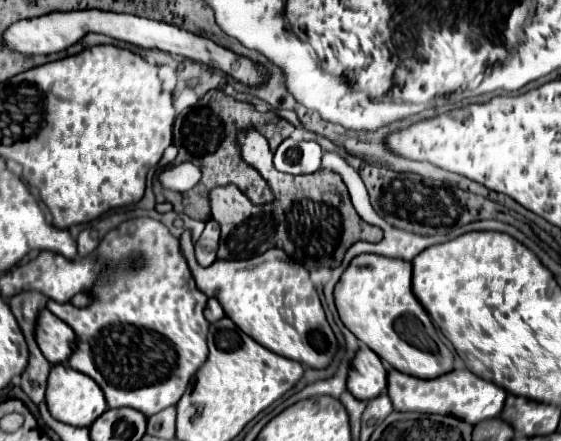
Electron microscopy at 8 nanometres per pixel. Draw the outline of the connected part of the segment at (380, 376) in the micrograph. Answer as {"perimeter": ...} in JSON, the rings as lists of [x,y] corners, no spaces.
{"perimeter":[[[361,345],[351,361],[347,389],[351,391],[353,397],[369,401],[377,397],[385,387],[387,387],[387,371],[383,369],[381,359],[369,347]]]}

